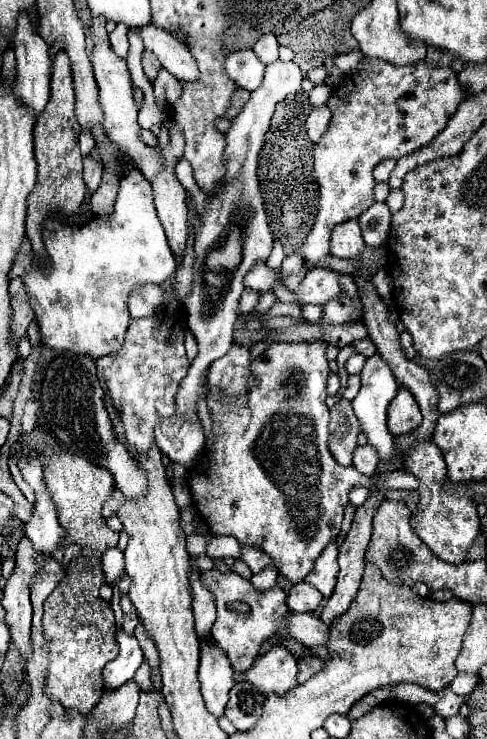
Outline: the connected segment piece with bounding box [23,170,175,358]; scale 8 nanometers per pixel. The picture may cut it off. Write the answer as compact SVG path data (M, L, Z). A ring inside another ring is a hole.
M129 170L121 178L113 218L93 218L85 226L65 226L59 220L47 220L43 228L43 240L49 254L49 264L43 266L33 258L31 270L23 276L23 282L27 286L31 308L35 310L39 322L41 342L45 346L51 346L53 350L71 350L77 354L89 354L93 358L115 354L121 348L125 330L129 326L129 312L125 302L131 290L137 284L145 282L161 284L175 272L175 258L153 206L151 184L139 170Z

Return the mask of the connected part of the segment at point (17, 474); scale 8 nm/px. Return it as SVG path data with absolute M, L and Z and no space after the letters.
M13 446L11 448L11 460L9 460L9 466L11 466L11 474L13 474L13 480L15 480L15 484L21 488L21 492L25 494L25 498L33 504L35 502L35 494L33 494L33 490L29 488L29 484L23 480L23 474L21 474L21 470L19 470L19 466L17 466L17 446Z

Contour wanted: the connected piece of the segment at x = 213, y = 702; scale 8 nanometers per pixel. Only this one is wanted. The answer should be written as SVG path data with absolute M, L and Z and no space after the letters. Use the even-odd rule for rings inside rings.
M201 644L199 682L207 710L211 710L217 718L225 716L229 690L235 682L229 658L217 644Z

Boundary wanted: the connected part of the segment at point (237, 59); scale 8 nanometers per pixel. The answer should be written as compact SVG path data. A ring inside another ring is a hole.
M237 50L225 58L225 74L243 90L253 92L261 86L265 66L257 60L253 50Z

